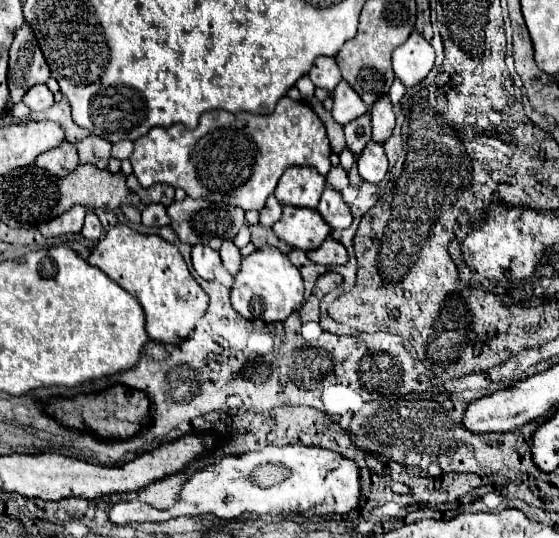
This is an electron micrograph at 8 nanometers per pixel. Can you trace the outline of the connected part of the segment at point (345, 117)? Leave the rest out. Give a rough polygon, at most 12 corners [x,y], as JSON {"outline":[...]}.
{"outline":[[343,80],[333,90],[333,118],[345,126],[369,108]]}

